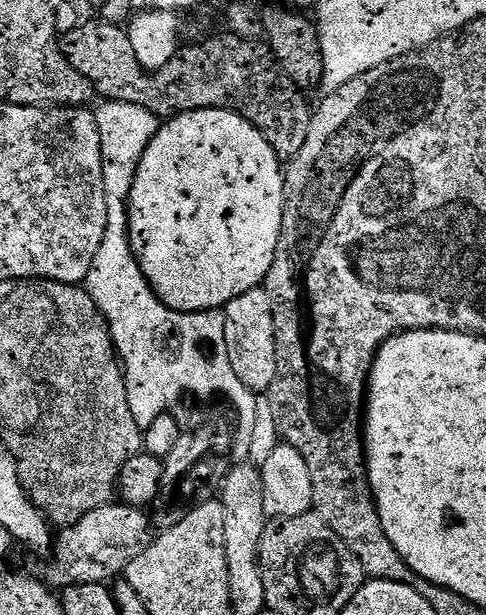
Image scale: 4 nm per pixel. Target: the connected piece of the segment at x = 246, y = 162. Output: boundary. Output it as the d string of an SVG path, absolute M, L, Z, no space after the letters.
M196 109L183 115L175 115L163 122L158 128L156 137L152 139L144 157L138 166L136 181L132 185L132 193L128 210L130 212L130 244L138 256L138 263L150 288L168 305L177 311L213 311L224 309L240 293L248 293L252 289L265 284L268 273L272 269L272 261L276 257L276 249L282 232L282 218L286 204L286 180L284 167L277 153L266 138L244 117L224 109Z

